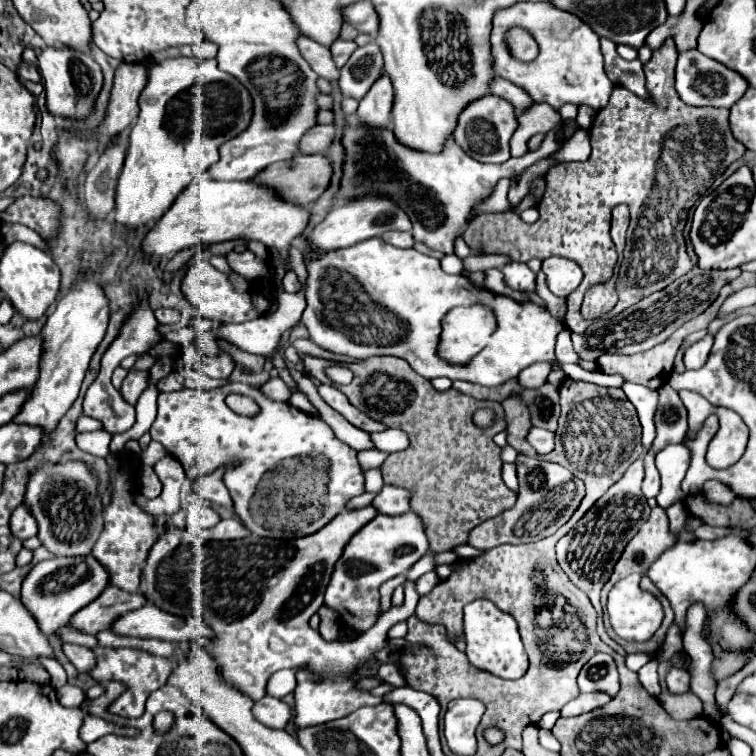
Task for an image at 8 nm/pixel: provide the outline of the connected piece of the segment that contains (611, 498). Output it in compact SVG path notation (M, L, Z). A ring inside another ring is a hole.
M636 459L626 469L622 479L616 481L594 503L594 507L588 509L588 513L576 523L576 527L572 531L568 531L556 545L556 559L558 559L560 567L570 577L570 581L590 597L594 609L598 611L598 617L602 613L600 591L602 591L604 583L610 579L612 567L618 561L618 557L622 555L628 539L632 539L632 535L636 533L636 529L642 521L642 515L644 513L648 515L648 503L640 491L642 477L644 477L644 465L642 465L642 459Z

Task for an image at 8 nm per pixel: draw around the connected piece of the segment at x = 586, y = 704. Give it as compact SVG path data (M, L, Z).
M580 693L578 697L574 697L572 701L568 701L562 709L560 709L560 715L580 715L580 713L588 713L596 707L602 707L604 703L608 703L610 695L604 695L604 693Z

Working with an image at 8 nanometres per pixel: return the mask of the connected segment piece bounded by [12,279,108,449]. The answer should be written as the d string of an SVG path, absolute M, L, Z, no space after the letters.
M80 281L74 289L56 303L56 309L48 315L48 321L40 333L42 337L42 357L40 357L40 377L30 389L30 397L22 403L22 409L12 419L20 425L40 427L44 437L38 449L50 445L50 435L56 431L60 413L66 413L80 393L84 373L88 369L90 357L102 341L108 325L108 299L100 285L92 281Z

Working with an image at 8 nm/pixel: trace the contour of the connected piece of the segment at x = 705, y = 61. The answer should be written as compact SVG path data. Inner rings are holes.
M696 49L680 51L676 63L676 93L686 105L692 107L732 107L748 89L748 83L736 71L724 67L718 61L702 55Z

